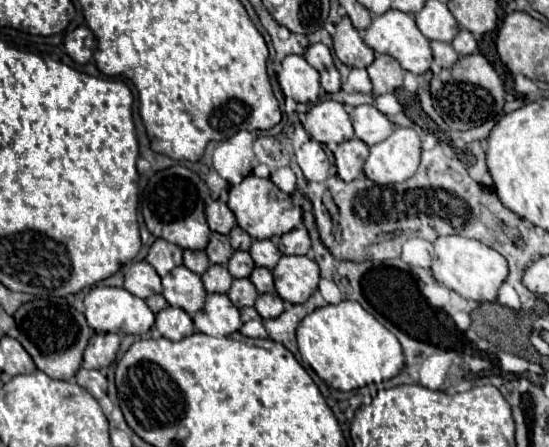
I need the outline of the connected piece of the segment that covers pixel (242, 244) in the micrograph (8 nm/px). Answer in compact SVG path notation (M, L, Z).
M234 225L234 229L230 231L230 243L232 243L232 247L234 249L242 249L242 251L248 251L250 249L250 245L252 245L252 237L244 231L244 229L240 229L238 225Z

